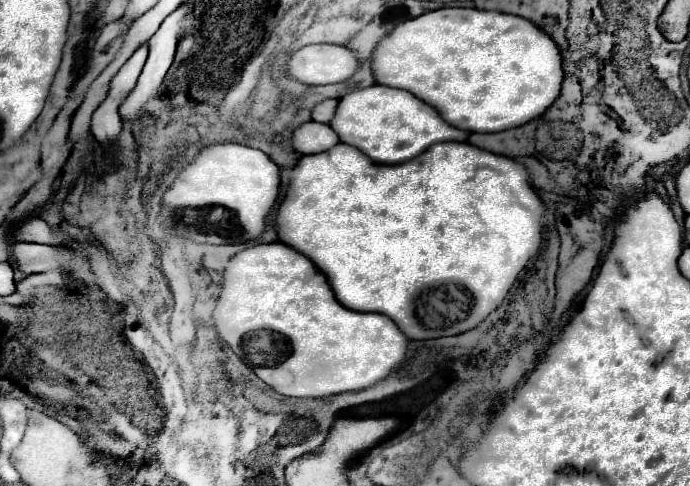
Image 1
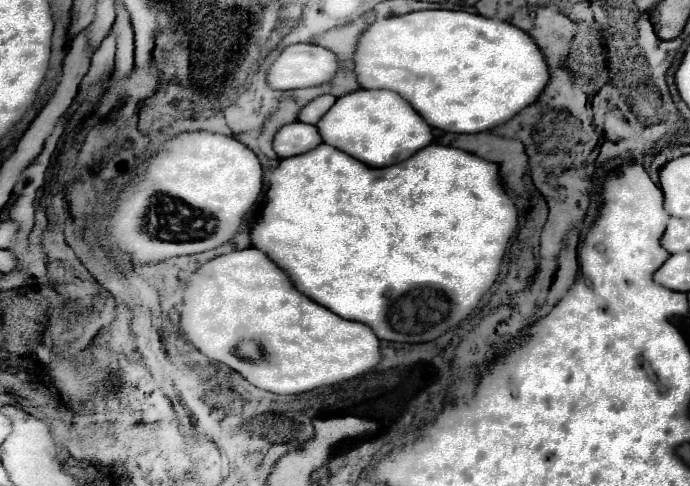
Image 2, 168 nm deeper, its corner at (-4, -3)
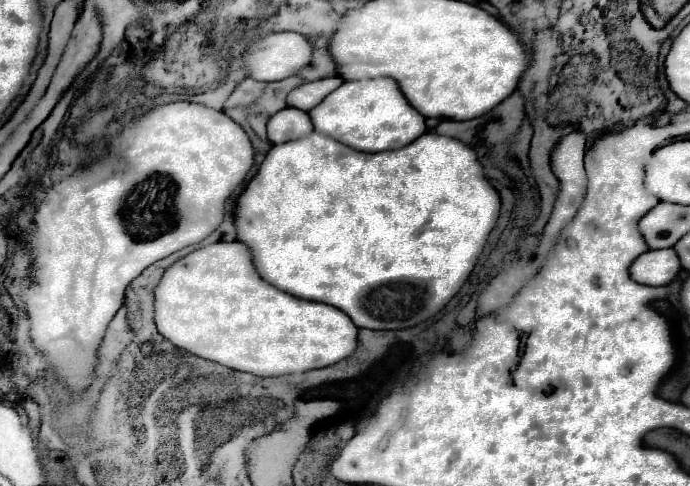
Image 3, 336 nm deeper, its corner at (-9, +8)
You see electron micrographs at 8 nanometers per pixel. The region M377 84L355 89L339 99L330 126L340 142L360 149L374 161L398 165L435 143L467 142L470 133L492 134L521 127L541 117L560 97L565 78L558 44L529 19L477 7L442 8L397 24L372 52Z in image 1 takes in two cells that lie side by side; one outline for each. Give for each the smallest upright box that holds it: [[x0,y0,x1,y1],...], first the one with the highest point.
[[372,7,565,134],[329,84,470,165]]

